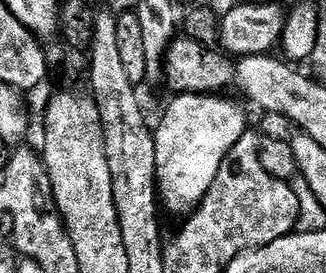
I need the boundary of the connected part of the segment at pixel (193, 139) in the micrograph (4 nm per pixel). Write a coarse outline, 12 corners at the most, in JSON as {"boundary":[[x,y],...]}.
{"boundary":[[178,94],[154,130],[159,197],[187,216],[250,130],[228,96]]}

